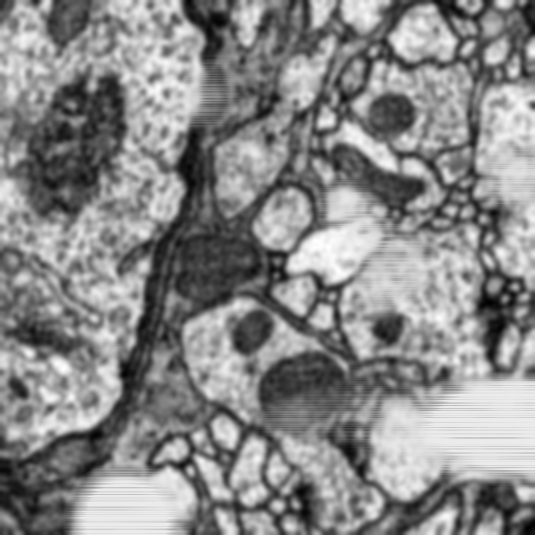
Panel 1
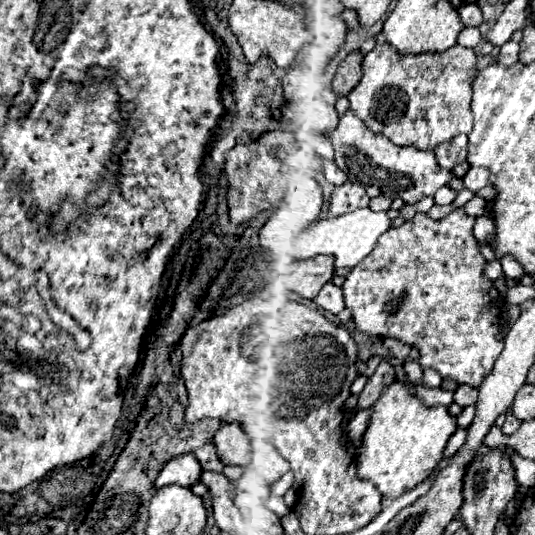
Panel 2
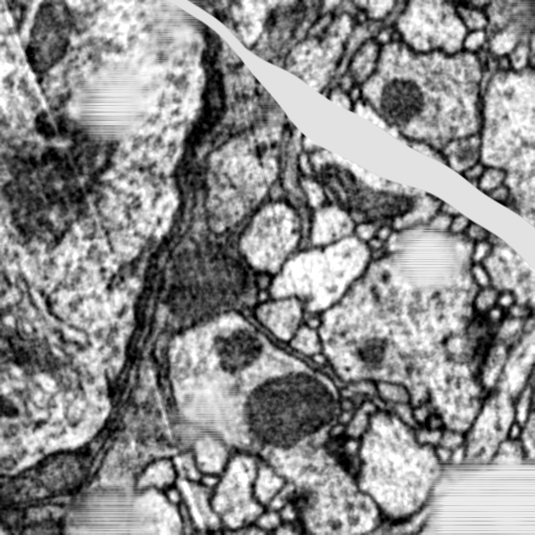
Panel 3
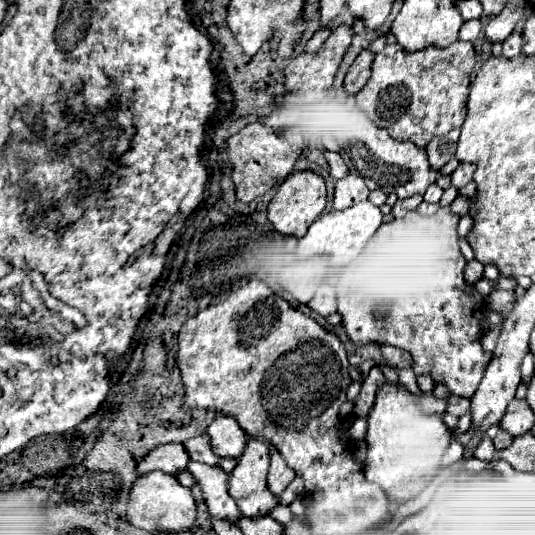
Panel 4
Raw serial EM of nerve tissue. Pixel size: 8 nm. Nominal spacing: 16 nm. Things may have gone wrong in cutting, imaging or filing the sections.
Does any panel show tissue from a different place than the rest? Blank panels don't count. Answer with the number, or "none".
none

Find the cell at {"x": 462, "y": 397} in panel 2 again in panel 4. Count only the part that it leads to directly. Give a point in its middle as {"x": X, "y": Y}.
{"x": 457, "y": 406}

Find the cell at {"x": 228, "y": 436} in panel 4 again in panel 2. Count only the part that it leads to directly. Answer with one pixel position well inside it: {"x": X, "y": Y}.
{"x": 232, "y": 445}

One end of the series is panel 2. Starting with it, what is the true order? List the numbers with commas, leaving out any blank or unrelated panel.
2, 4, 3, 1

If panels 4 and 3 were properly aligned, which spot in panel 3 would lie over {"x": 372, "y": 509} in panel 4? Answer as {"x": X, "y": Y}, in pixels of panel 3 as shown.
{"x": 365, "y": 520}

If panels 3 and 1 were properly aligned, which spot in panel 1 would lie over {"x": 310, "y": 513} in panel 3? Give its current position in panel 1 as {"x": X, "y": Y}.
{"x": 315, "y": 506}

